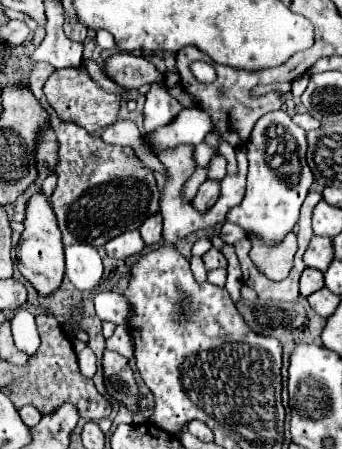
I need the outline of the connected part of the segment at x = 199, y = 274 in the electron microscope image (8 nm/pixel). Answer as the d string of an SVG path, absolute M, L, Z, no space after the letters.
M193 256L190 260L190 268L194 278L198 283L202 283L207 279L206 269L201 257Z

